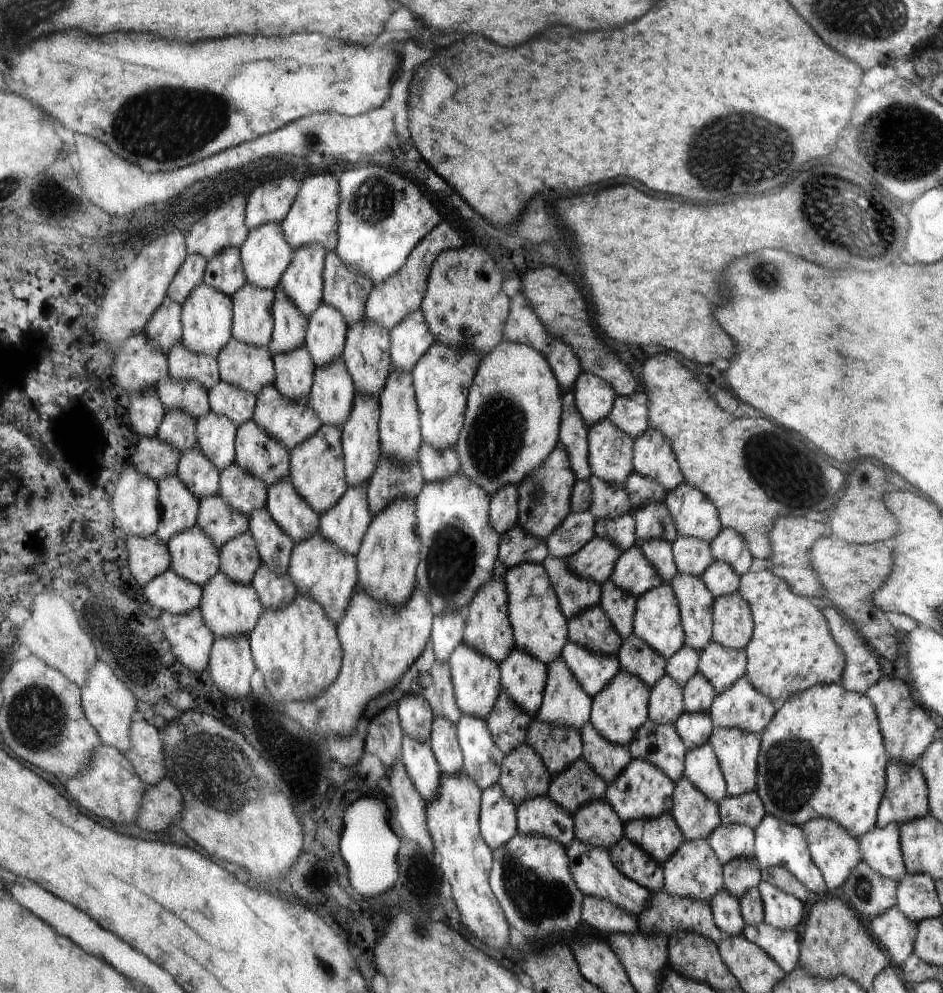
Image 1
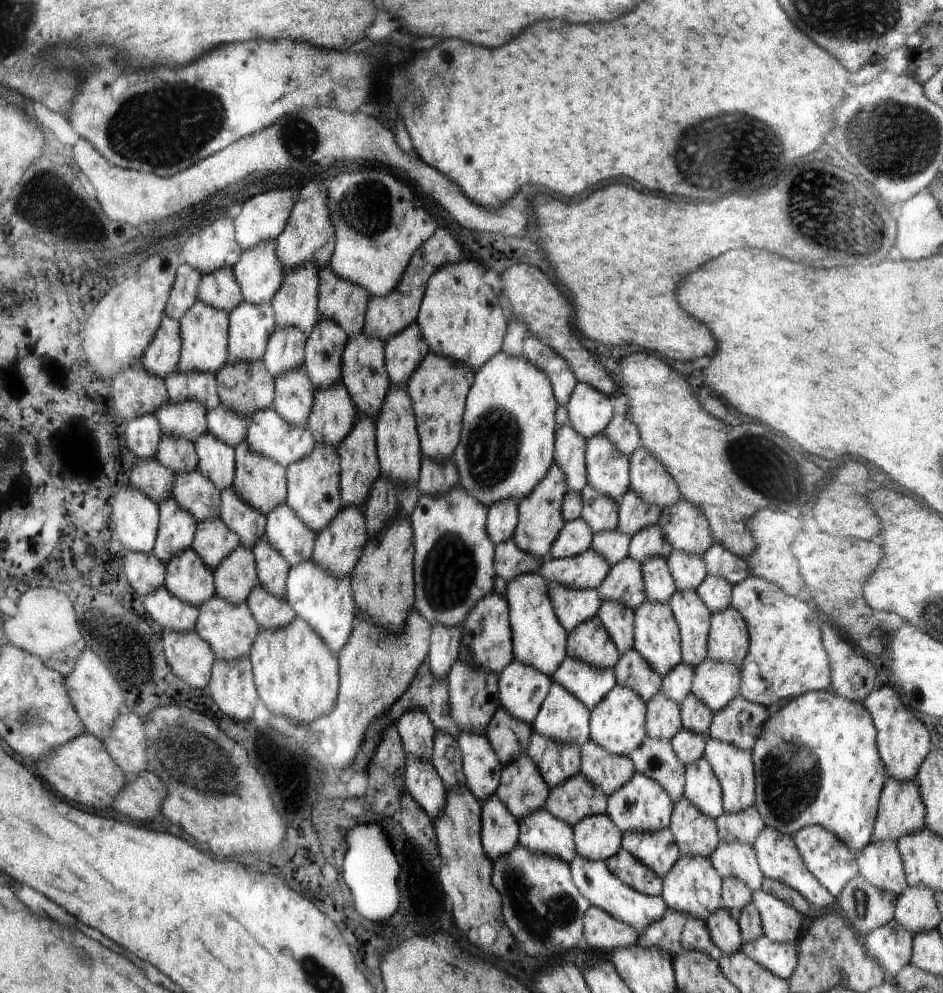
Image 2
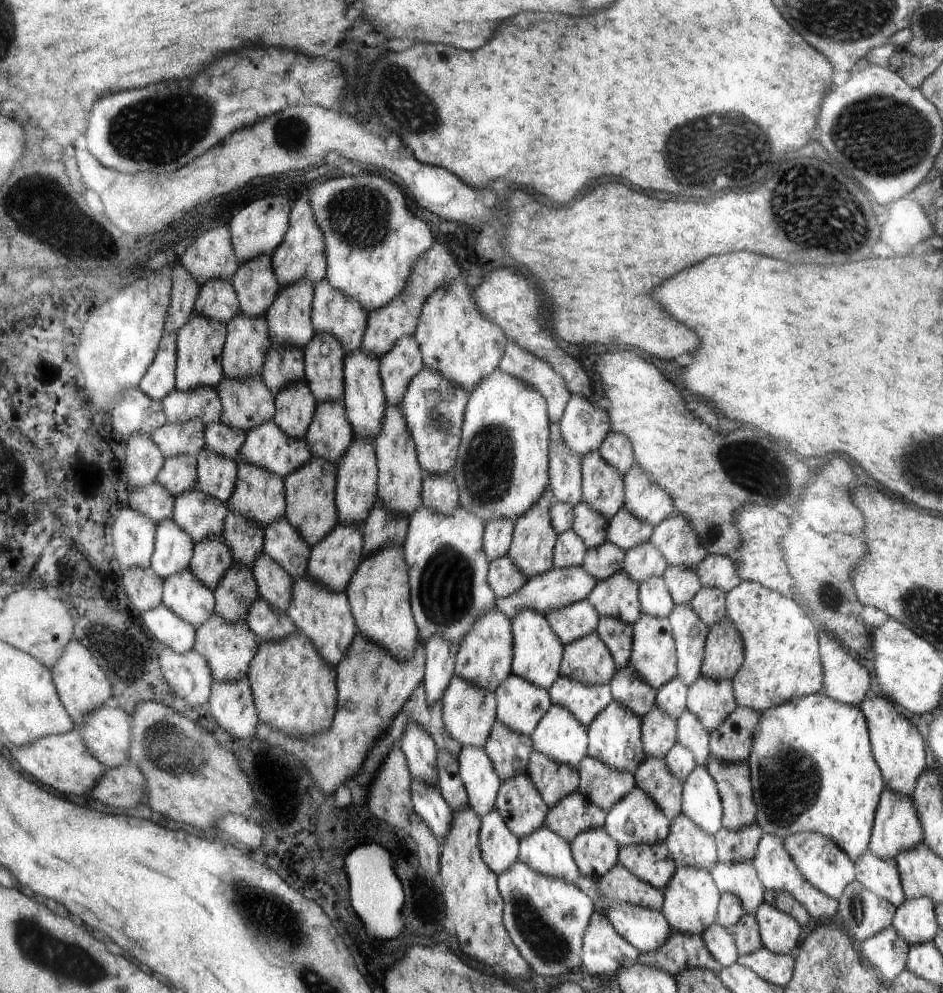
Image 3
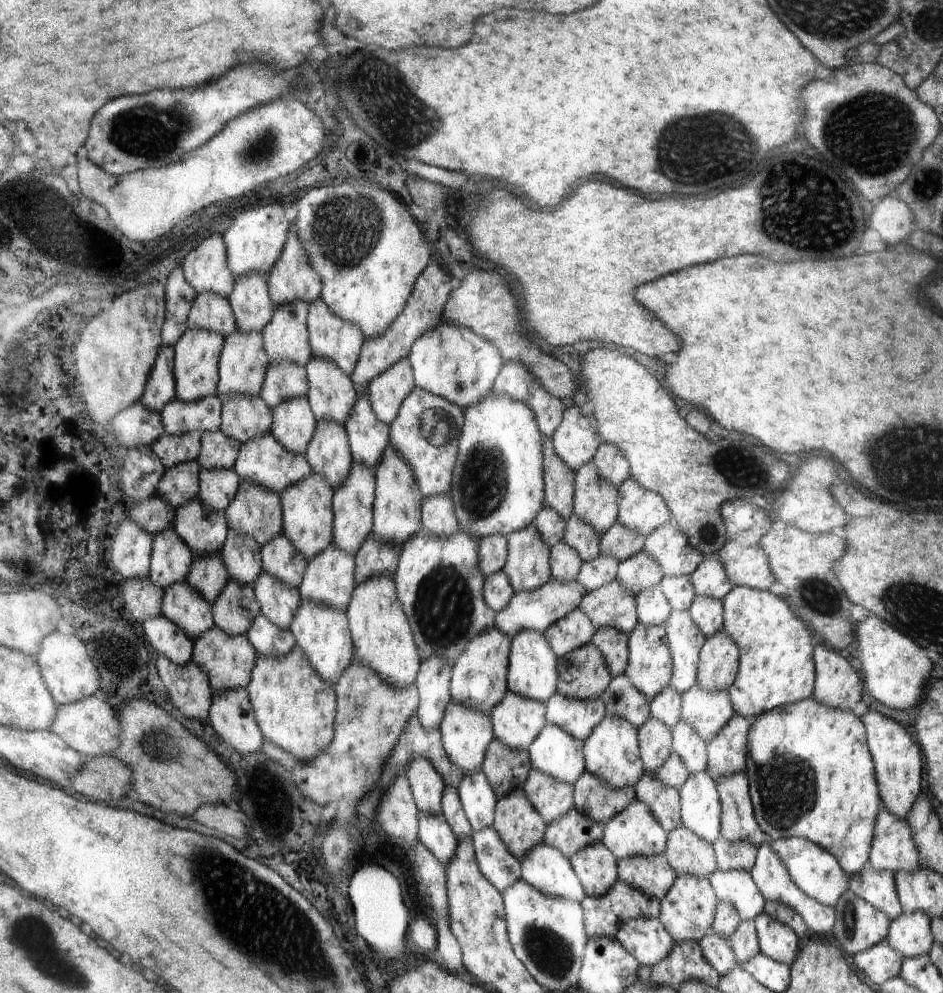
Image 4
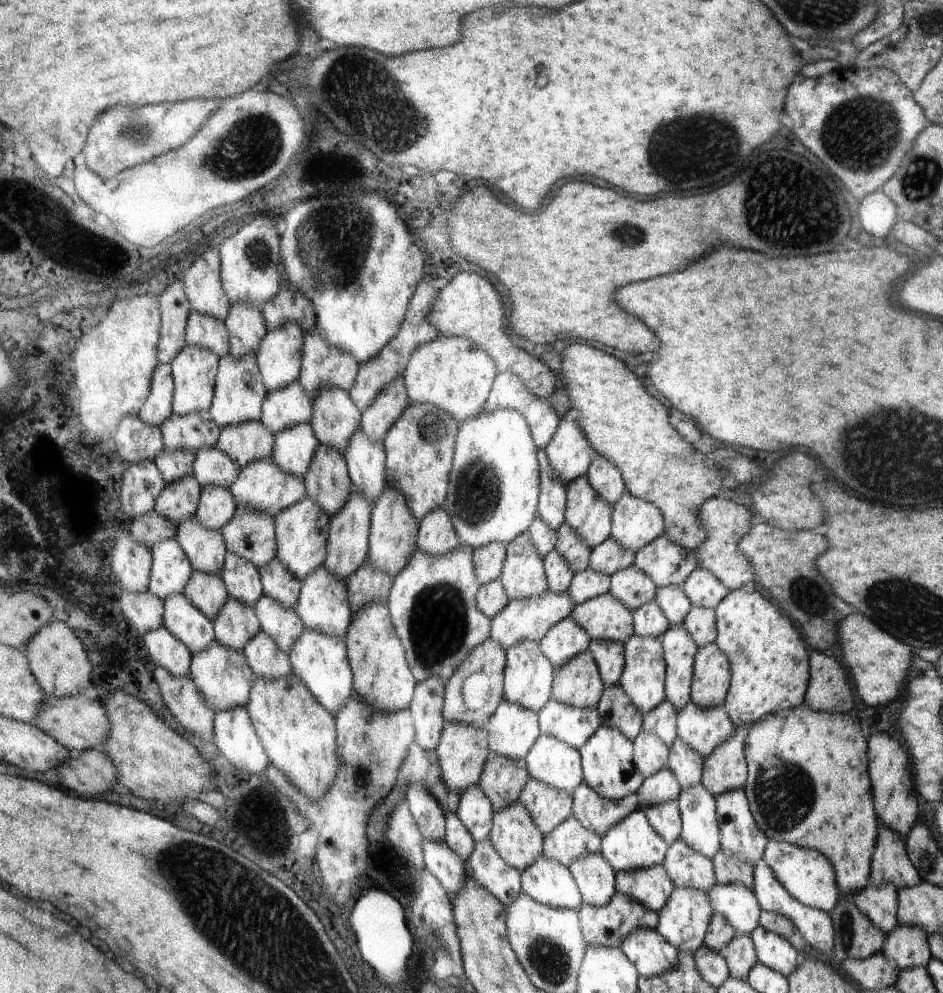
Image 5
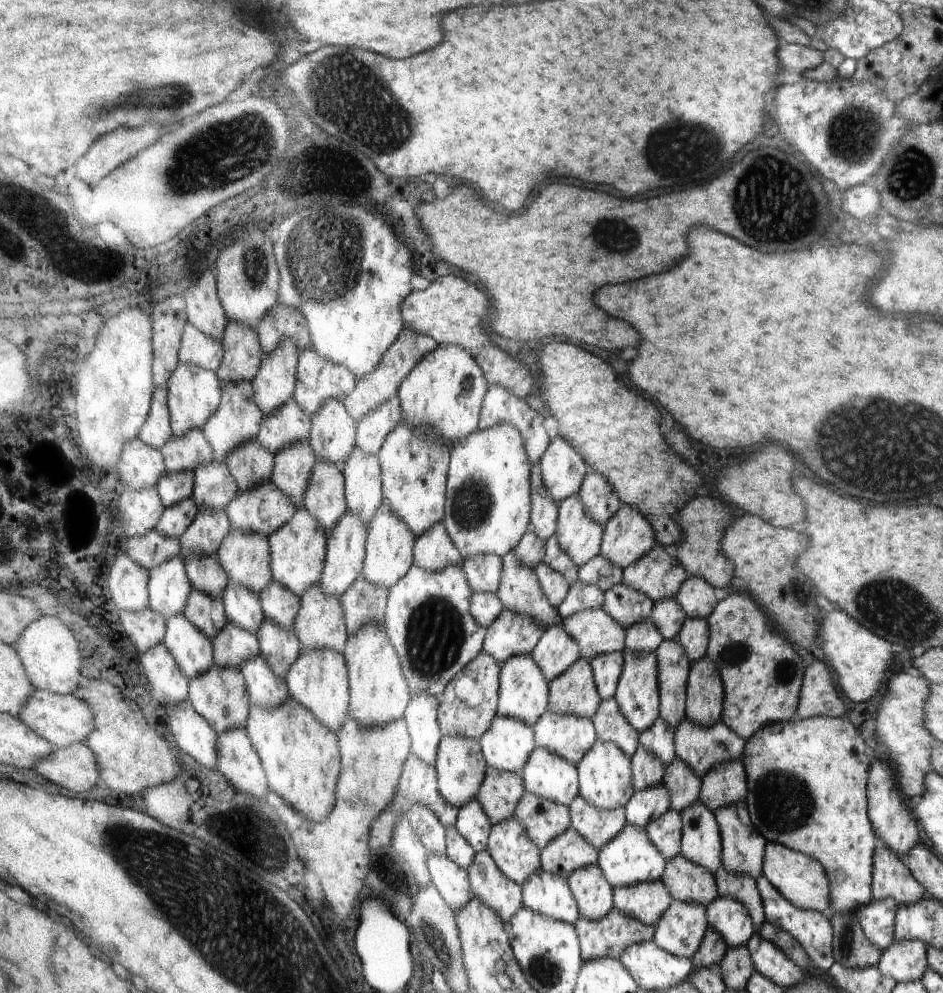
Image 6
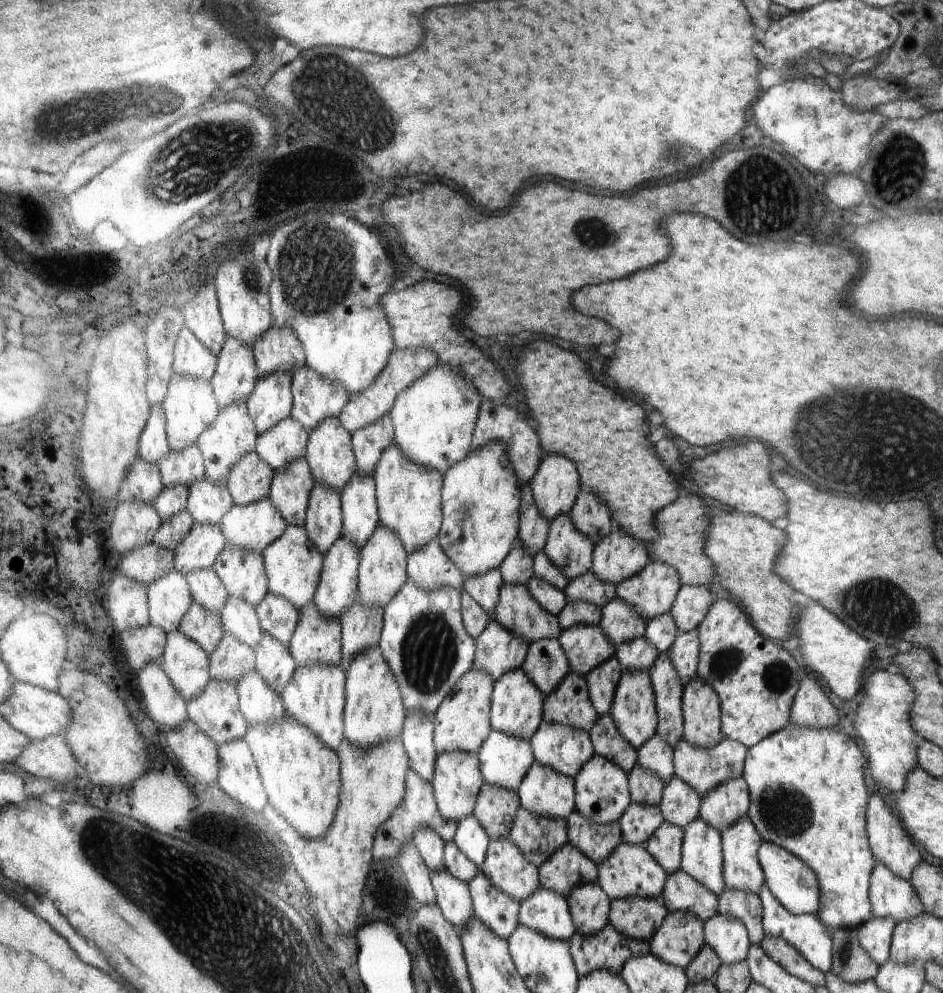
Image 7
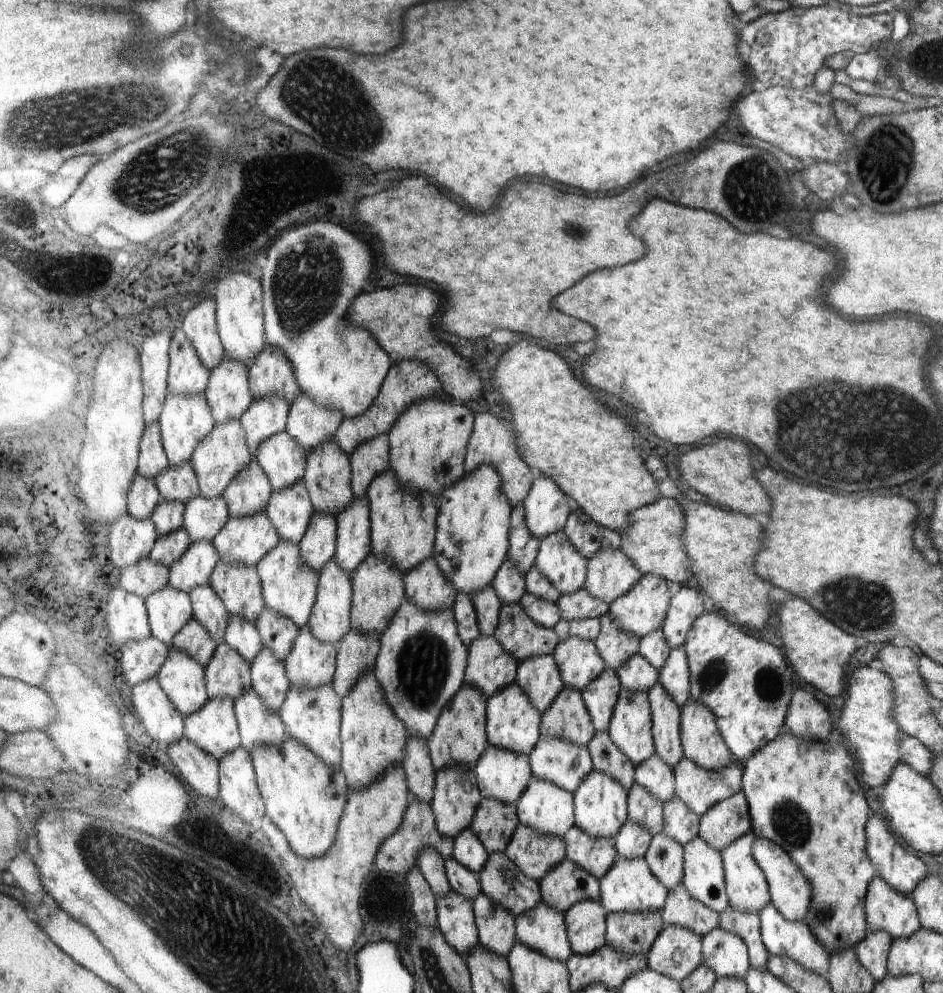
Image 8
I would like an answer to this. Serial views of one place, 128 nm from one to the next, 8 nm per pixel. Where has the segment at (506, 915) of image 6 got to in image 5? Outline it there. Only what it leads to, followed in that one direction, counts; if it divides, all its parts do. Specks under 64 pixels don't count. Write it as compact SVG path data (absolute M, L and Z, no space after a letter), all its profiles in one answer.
M489 838L475 842L472 854L466 860L466 868L470 870L470 877L506 906L523 892L521 873L502 860Z

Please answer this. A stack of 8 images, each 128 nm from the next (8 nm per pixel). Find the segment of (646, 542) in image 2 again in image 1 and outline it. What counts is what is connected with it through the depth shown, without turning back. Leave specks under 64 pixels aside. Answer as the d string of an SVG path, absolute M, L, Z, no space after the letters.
M648 502L640 510L632 512L635 522L636 541L639 549L648 540L666 540L672 544L677 538L676 526L665 502Z

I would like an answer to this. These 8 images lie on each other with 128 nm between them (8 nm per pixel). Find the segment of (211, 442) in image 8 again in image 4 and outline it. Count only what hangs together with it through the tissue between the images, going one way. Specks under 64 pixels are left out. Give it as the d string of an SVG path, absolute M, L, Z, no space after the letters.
M236 328L233 336L227 338L221 356L221 384L218 396L225 400L226 397L237 394L260 395L264 388L269 363L270 358L264 345L264 334L258 331L241 331Z

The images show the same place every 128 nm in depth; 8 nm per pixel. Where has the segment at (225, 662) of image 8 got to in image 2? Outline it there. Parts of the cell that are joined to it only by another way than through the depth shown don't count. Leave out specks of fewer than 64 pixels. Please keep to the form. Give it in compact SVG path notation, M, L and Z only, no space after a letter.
M240 544L217 568L217 594L233 603L247 600L258 584L257 565L253 549Z

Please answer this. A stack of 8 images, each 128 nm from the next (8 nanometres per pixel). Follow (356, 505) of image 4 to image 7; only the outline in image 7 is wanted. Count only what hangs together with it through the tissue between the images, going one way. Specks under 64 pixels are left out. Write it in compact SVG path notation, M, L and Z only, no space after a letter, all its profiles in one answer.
M341 536L327 550L324 558L324 570L322 570L320 584L317 586L313 602L325 617L339 619L339 614L357 600L357 585L360 579L360 548L350 539Z

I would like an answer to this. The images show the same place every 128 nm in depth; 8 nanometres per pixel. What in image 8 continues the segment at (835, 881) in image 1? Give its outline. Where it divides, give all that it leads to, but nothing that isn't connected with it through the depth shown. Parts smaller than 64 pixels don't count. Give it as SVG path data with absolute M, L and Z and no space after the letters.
M758 837L753 846L753 857L768 879L769 893L772 895L771 901L774 903L774 906L787 919L791 921L803 921L811 908L813 887L809 879L806 880L804 874L798 870L798 866L796 866L790 854L771 840L760 839Z

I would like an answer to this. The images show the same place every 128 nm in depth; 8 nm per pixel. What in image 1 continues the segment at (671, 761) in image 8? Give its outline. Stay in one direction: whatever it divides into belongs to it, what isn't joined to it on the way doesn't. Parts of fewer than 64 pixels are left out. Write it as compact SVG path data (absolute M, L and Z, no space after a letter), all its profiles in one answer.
M677 573L670 586L680 607L685 646L701 653L713 639L713 607L716 601L704 582L692 574Z

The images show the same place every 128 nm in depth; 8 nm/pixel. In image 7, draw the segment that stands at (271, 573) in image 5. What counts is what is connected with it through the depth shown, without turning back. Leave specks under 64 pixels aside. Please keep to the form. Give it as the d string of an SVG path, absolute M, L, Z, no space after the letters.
M267 592L264 598L255 604L255 609L264 631L270 631L278 640L289 644L292 633L299 619L299 608L296 608L287 598L276 593Z

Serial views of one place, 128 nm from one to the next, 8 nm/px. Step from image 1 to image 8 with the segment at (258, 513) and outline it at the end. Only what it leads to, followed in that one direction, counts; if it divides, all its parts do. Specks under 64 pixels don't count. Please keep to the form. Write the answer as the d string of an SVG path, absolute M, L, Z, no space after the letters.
M262 647L251 668L252 686L273 711L278 711L291 687L285 661L279 659L270 647Z

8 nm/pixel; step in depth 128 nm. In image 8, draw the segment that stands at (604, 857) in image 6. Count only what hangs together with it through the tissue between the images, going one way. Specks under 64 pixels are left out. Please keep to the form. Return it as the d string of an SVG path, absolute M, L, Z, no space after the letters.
M618 856L616 864L599 880L601 887L601 902L610 913L645 913L664 909L668 900L667 888L654 876L645 857L629 858Z

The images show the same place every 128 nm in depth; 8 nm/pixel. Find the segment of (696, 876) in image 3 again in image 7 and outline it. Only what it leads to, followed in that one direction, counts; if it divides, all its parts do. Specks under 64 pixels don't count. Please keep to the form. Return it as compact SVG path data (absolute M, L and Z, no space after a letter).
M668 912L668 916L663 920L658 930L653 934L650 942L652 944L652 952L663 961L672 963L685 969L692 964L694 957L704 948L705 940L703 933L703 922L692 913Z

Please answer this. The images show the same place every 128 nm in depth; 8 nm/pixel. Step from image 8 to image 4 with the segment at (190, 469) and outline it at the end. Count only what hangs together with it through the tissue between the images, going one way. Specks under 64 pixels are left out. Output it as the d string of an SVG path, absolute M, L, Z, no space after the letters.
M218 395L186 402L178 398L162 410L165 427L171 435L181 435L192 430L218 432L223 425L223 401Z

